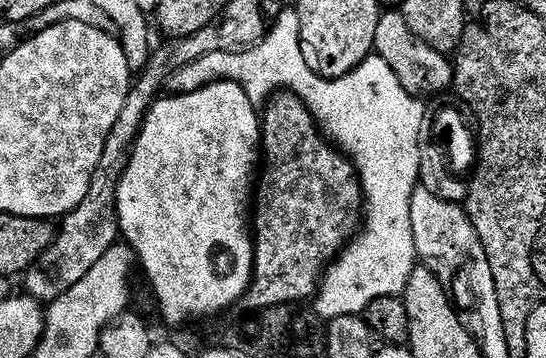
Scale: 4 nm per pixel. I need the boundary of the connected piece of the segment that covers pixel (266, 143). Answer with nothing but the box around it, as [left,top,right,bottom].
[243,91,366,311]

